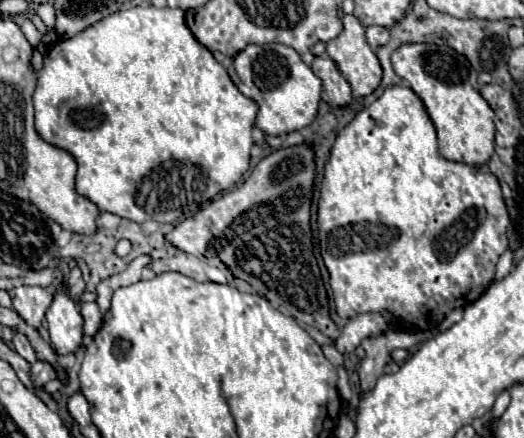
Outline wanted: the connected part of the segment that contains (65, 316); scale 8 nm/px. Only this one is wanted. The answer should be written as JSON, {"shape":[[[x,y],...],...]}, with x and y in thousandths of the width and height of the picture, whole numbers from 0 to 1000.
{"shape":[[[124,653],[109,658],[105,685],[86,726],[94,735],[94,767],[109,808],[143,808],[158,781],[158,726],[147,708],[147,694],[132,680]]]}

